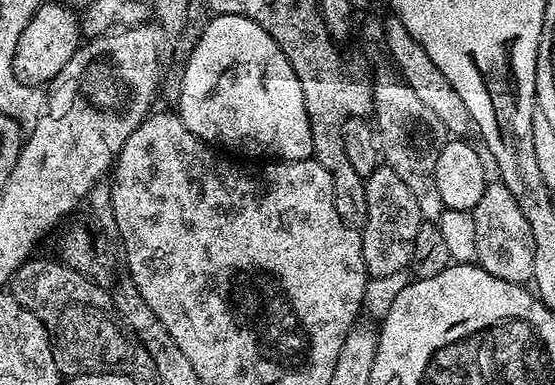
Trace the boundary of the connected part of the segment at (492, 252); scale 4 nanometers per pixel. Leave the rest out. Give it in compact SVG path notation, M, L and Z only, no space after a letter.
M501 183L488 184L475 209L470 210L475 228L475 261L489 275L518 285L530 282L535 276L535 240L533 231L517 207L517 199L509 195L509 187Z

